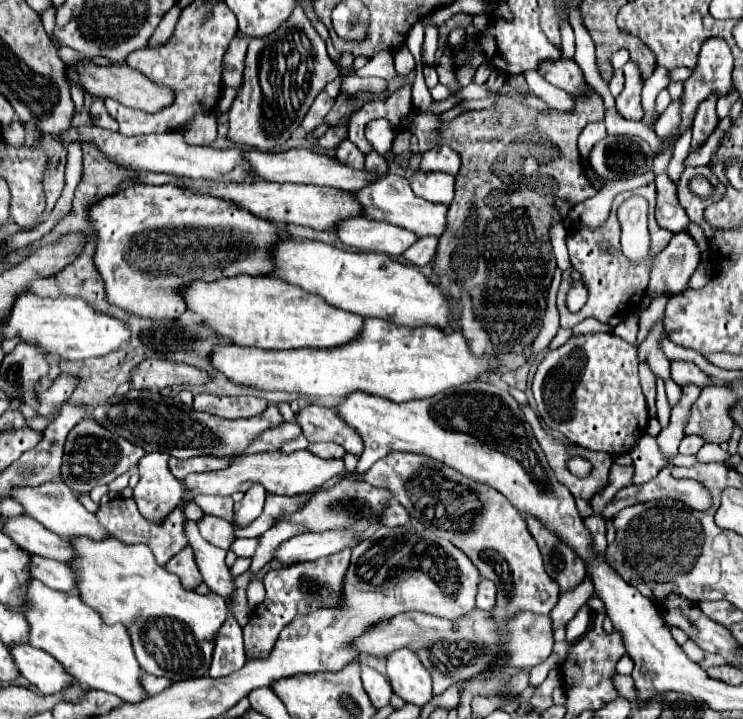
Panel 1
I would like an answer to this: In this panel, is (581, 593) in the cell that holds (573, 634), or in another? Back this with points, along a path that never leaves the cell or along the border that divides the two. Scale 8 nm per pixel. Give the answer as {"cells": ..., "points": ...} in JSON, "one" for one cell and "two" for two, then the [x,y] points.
{"cells":"two","points":[[565,640],[566,625],[568,624],[568,621],[570,621],[570,619],[572,619],[572,617],[574,617],[574,615],[585,604]]}

